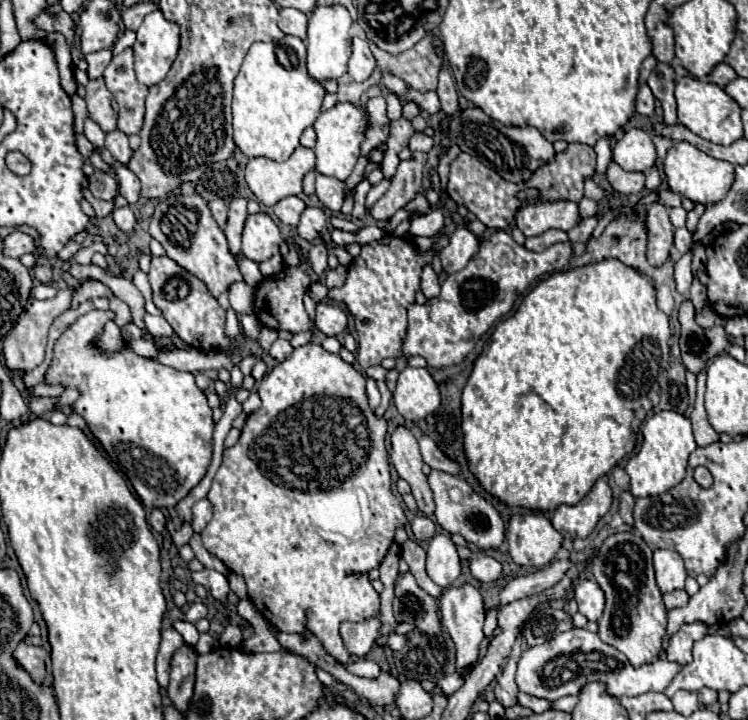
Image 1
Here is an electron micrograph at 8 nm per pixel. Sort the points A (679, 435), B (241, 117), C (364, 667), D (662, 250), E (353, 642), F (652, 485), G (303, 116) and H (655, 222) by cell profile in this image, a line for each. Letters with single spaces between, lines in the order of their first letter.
A F
B G
C
D H
E

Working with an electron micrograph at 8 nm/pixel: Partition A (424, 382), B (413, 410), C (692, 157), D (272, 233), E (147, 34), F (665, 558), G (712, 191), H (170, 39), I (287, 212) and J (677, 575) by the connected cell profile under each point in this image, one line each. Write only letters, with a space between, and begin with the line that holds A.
A B
C G
D
E H
F J
I

